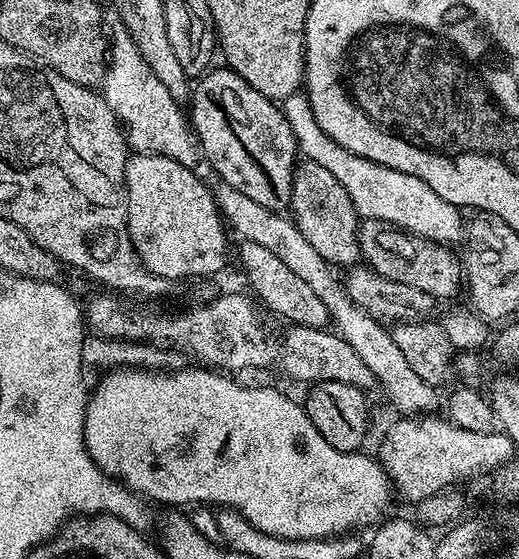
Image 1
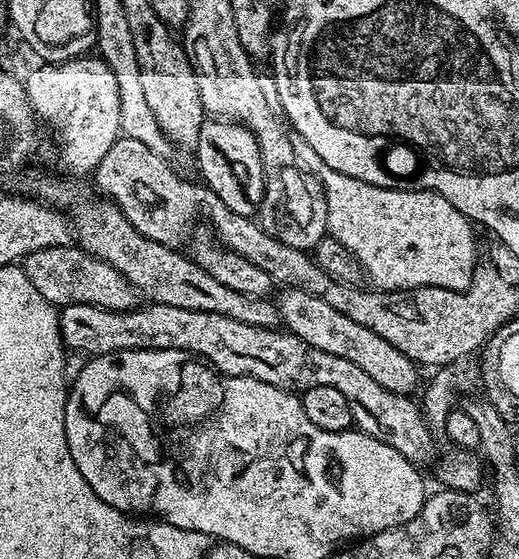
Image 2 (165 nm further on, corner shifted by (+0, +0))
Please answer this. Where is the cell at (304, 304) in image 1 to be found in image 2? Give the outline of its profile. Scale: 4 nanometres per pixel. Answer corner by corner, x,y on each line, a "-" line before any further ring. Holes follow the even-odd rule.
284,288
281,293
280,297
275,297
274,303
280,312
283,327
287,331
302,338
302,342
310,342
310,346
318,346
318,350
326,350
326,354
338,354
338,358
347,358
349,362
354,362
359,369
366,370
366,373
370,374
379,386
393,391
394,394
407,396
415,393
417,364
410,358
406,358
406,354
402,354
402,350
390,346
390,342
386,342
386,338
378,338
378,334
374,334
374,330
366,330
366,326
358,326
358,322
354,322
354,318
346,318
346,314
338,314
338,310
334,310
334,306
330,306
330,302
326,302
322,296
306,294
306,290
297,288

